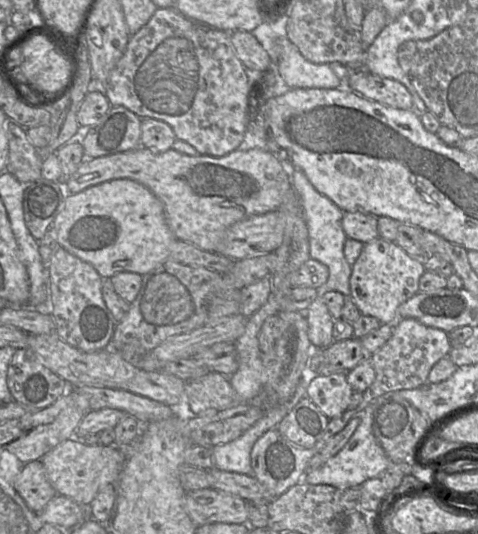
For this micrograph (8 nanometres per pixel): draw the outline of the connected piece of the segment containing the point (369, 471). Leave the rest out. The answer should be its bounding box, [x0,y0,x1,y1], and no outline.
[301,401,391,491]

